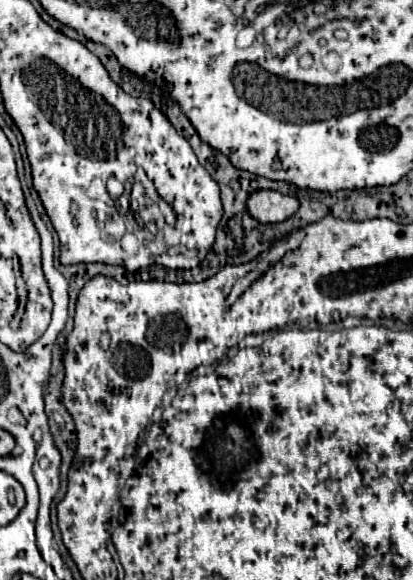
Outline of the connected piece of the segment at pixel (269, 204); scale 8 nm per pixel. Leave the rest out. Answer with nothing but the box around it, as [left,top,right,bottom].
[247,191,299,223]

